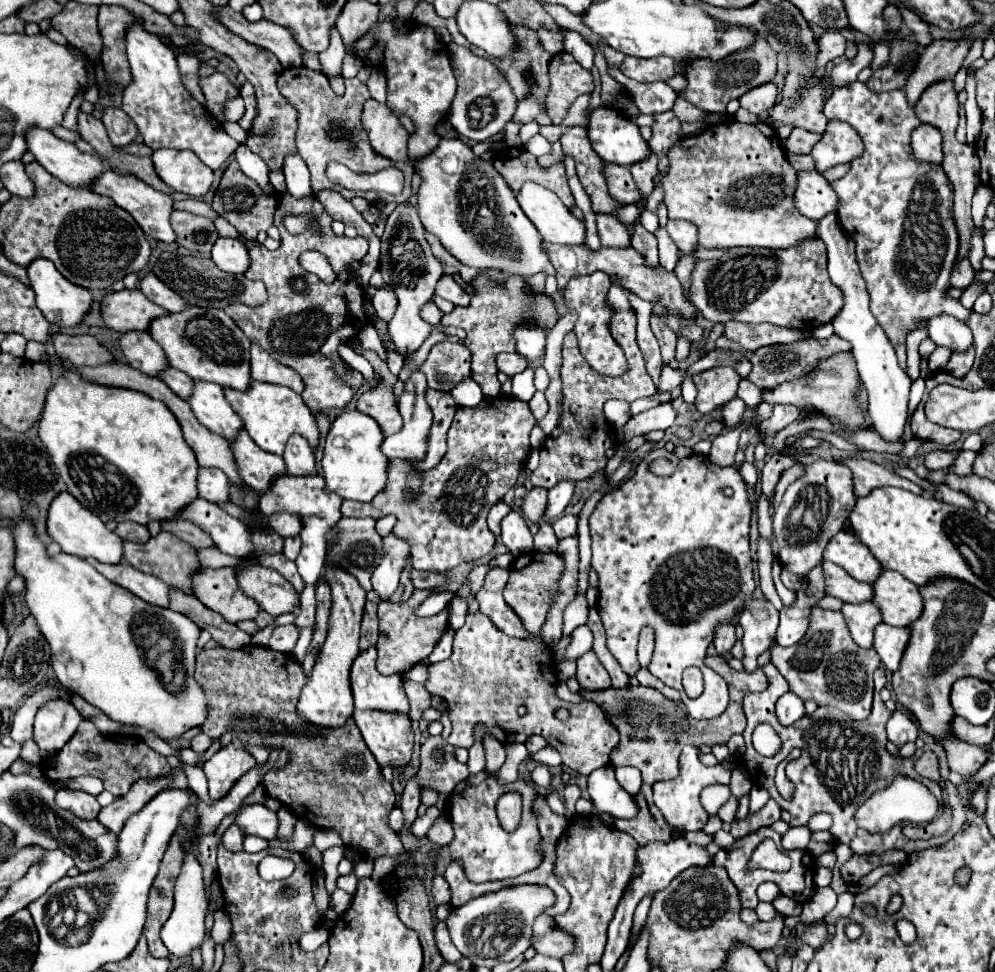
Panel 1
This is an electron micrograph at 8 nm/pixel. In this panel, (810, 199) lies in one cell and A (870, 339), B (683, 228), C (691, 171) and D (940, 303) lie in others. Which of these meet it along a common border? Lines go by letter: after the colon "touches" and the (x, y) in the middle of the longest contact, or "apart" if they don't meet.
A: touches (826, 215)
B: apart
C: touches (795, 202)
D: touches (836, 196)

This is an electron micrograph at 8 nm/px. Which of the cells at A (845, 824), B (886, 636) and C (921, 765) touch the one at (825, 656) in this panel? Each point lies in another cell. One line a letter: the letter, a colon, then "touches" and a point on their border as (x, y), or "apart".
A: touches (871, 706)
B: touches (877, 655)
C: apart

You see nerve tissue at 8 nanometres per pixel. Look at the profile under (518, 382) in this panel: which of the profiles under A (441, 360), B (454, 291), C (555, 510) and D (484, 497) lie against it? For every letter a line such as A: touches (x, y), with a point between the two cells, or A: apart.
A: apart
B: apart
C: apart
D: touches (519, 399)

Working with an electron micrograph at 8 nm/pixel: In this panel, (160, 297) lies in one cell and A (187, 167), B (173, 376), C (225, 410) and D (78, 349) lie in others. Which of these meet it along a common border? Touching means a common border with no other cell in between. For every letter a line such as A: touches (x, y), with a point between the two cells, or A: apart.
A: apart
B: apart
C: apart
D: apart

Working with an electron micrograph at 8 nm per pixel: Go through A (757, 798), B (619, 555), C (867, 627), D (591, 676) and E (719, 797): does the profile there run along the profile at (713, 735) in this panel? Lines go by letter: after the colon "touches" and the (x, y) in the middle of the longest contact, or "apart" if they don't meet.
A: apart
B: touches (723, 710)
C: apart
D: touches (596, 690)
E: apart

